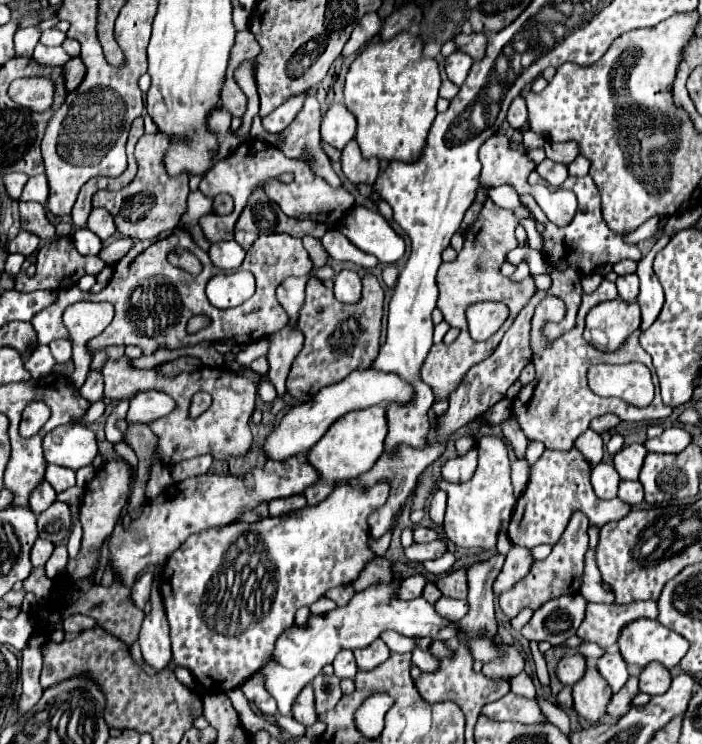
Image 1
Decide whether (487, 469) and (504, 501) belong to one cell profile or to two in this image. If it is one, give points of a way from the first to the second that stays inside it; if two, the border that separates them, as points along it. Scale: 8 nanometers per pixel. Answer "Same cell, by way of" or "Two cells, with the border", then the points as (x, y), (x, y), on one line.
Same cell, by way of (494, 485)

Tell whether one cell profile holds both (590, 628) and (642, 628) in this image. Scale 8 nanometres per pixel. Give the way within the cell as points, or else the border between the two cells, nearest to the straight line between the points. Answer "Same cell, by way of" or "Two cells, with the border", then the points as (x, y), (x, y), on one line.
Two cells, with the border (616, 648), (619, 633), (626, 624), (643, 617), (658, 619)

